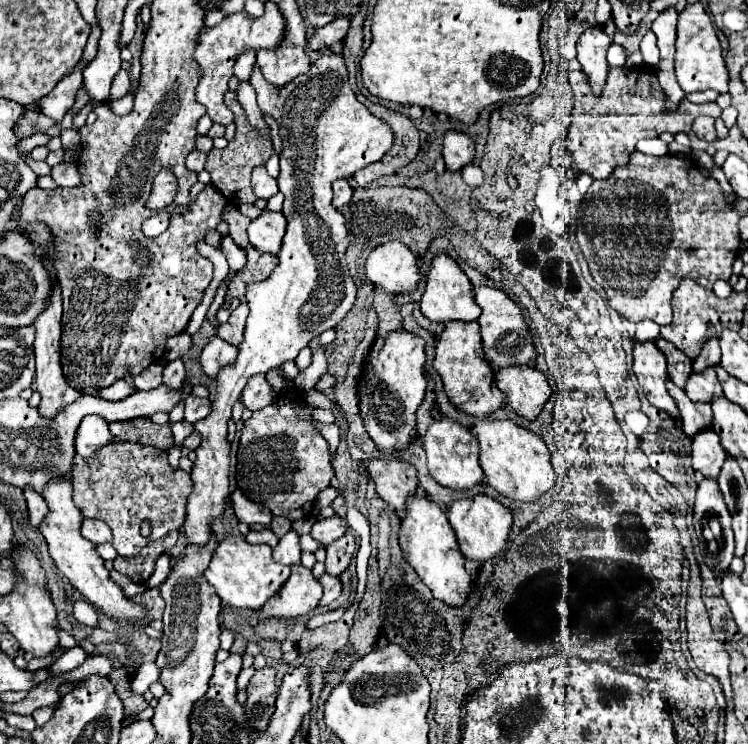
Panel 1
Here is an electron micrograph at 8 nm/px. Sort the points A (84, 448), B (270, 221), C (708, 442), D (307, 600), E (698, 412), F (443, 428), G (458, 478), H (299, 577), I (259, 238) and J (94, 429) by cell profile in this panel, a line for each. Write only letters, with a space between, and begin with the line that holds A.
A J
B I
C
D H
E
F G

